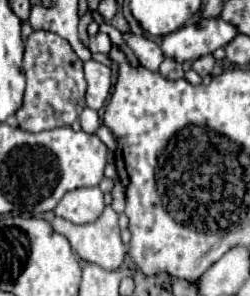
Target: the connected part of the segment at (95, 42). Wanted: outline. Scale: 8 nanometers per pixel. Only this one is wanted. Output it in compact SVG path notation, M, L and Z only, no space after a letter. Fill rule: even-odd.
M97 33L95 37L89 39L89 51L91 53L109 53L111 47L111 39L105 33Z

